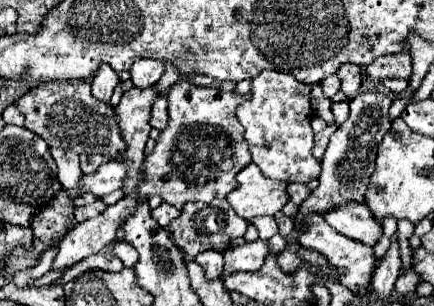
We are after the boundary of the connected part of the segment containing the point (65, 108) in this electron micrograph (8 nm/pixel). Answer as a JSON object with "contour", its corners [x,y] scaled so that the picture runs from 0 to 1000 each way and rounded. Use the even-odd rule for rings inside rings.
{"contour":[[[106,261],[69,288],[37,346],[55,366],[55,412],[101,451],[115,484],[161,484],[175,503],[235,503],[272,516],[290,490],[263,346],[253,333],[217,327],[207,261]]]}

